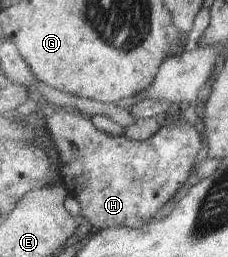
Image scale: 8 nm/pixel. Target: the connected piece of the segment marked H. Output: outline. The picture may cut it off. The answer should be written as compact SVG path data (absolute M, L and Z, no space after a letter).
M58 107L56 112L48 119L48 130L52 136L52 139L54 140L56 149L58 149L58 153L60 153L58 165L59 171L61 172L62 181L66 184L71 196L73 196L79 202L79 205L81 206L81 216L85 216L92 224L93 230L98 229L98 232L116 226L126 226L131 227L132 229L138 229L139 227L148 225L150 221L154 221L154 219L156 219L154 216L156 216L158 211L161 211L161 208L166 207L166 205L168 205L172 199L174 199L174 195L178 193L180 187L186 183L186 179L188 179L192 168L195 169L196 164L203 157L206 147L206 145L204 145L201 129L199 127L190 125L190 123L188 123L185 119L178 121L178 125L176 125L176 123L172 123L172 125L162 126L147 140L138 141L128 139L123 135L110 135L107 132L100 131L100 129L94 125L94 122L91 120L91 118L87 117L82 112L72 109L60 109Z

